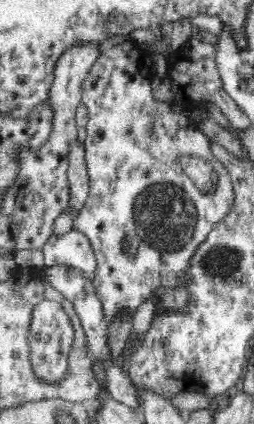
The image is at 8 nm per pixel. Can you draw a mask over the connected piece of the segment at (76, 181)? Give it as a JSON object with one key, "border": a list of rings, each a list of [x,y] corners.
{"border":[[[77,139],[69,145],[69,203],[71,211],[78,213],[86,201],[86,196],[89,194],[89,174],[86,171],[85,165],[85,148],[84,143]]]}

